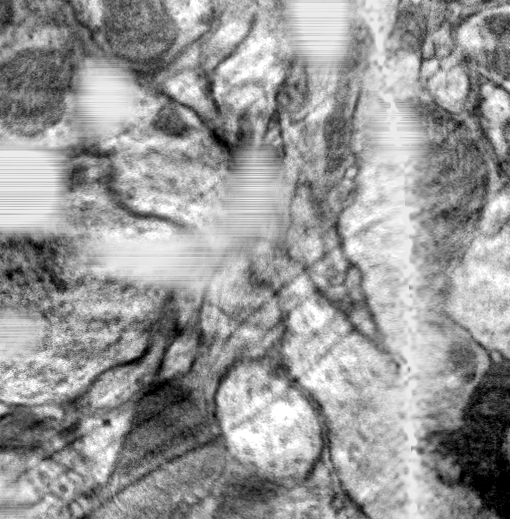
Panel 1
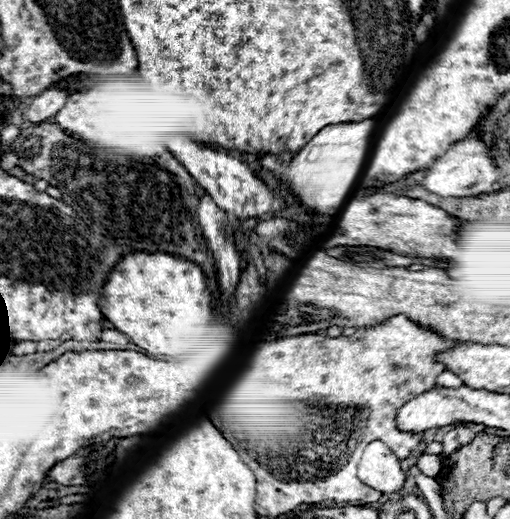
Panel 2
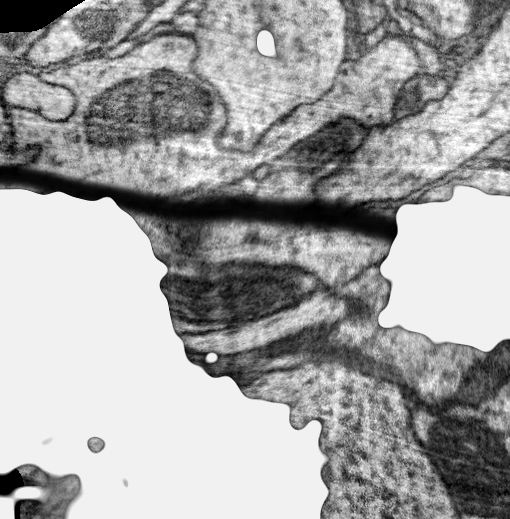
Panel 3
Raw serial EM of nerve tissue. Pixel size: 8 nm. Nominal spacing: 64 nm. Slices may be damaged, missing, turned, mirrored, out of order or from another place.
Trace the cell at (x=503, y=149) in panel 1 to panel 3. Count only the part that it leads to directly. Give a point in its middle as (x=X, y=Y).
(x=103, y=4)

